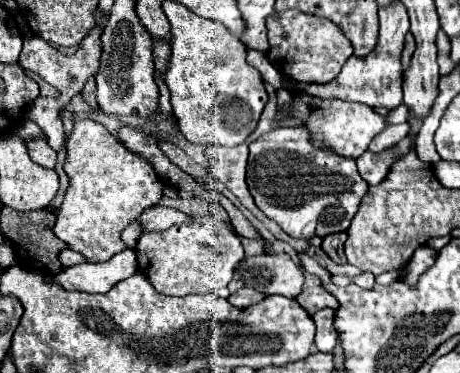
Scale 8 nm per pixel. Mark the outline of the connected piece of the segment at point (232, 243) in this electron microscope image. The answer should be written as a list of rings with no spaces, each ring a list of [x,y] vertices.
[[[217,213],[191,215],[191,223],[173,225],[161,233],[143,233],[135,247],[141,273],[145,273],[159,293],[191,295],[217,293],[233,279],[237,263],[243,259],[241,239]]]

